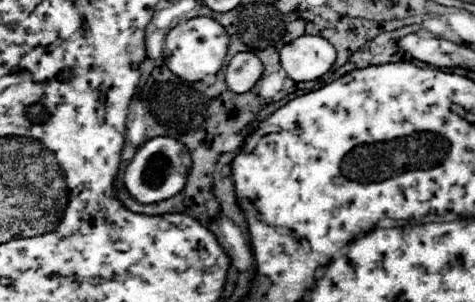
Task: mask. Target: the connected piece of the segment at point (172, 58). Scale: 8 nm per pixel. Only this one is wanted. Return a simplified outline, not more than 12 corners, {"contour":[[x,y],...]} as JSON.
{"contour":[[213,18],[179,22],[167,68],[187,82],[217,74],[227,32]]}

